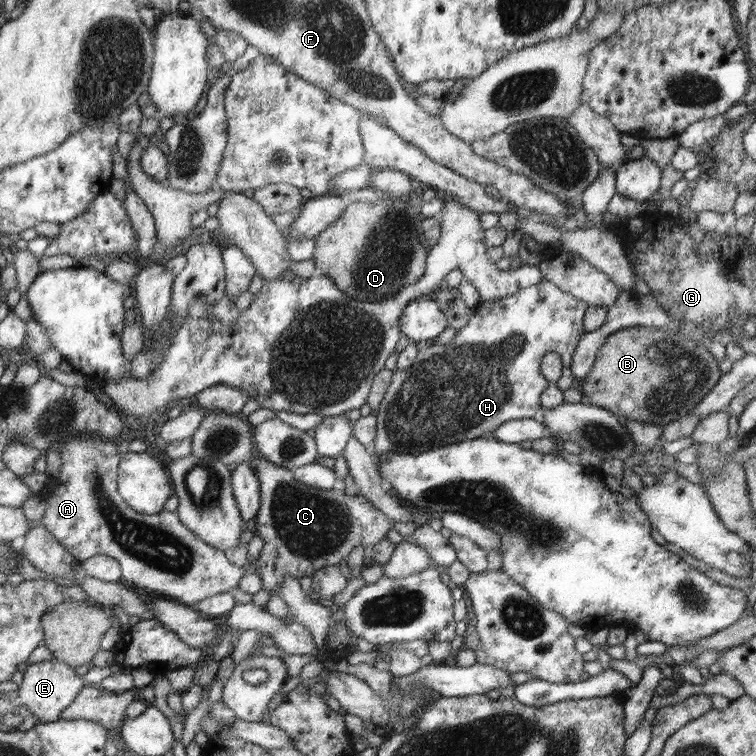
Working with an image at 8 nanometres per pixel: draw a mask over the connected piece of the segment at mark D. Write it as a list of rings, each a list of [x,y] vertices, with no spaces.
[[[386,195],[372,202],[353,202],[316,237],[315,267],[354,298],[382,302],[418,282],[427,269],[426,250],[406,212],[406,197]]]

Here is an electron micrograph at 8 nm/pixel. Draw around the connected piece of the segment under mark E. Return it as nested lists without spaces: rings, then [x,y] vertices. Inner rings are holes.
[[[52,659],[48,662],[32,664],[24,670],[24,678],[19,684],[17,701],[37,716],[38,723],[36,724],[62,720],[63,710],[71,705],[76,697],[80,696],[78,692],[83,690],[86,680],[83,676],[79,676],[74,669],[67,663]]]

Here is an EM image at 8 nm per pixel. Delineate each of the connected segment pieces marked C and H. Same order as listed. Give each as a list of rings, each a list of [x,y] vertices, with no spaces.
[[[253,456],[248,461],[255,467],[261,483],[261,507],[258,516],[254,518],[252,530],[254,534],[262,537],[263,545],[254,571],[261,576],[262,590],[270,593],[271,596],[283,586],[289,574],[298,579],[303,576],[312,577],[313,573],[324,566],[340,564],[356,546],[368,548],[378,545],[388,534],[390,526],[393,526],[393,522],[390,522],[370,499],[360,494],[345,493],[341,485],[334,489],[313,487],[300,482],[295,477],[294,470],[278,466],[263,456]]]
[[[542,279],[540,282],[532,286],[520,289],[516,294],[508,298],[498,300],[481,301],[474,308],[475,312],[464,328],[458,329],[456,335],[446,345],[433,346],[427,343],[423,350],[420,350],[410,368],[406,370],[397,370],[394,372],[391,383],[386,390],[384,400],[379,405],[379,409],[375,412],[377,416],[377,433],[374,439],[373,450],[371,451],[376,460],[386,457],[390,453],[419,453],[436,447],[454,445],[457,442],[467,441],[468,439],[480,438],[482,436],[492,436],[494,430],[499,428],[505,422],[524,418],[536,418],[539,416],[540,408],[542,408],[542,397],[547,391],[549,380],[542,374],[541,362],[543,356],[549,352],[555,352],[560,355],[563,367],[560,378],[555,382],[558,388],[563,392],[573,386],[578,386],[575,375],[571,373],[571,361],[574,360],[575,350],[578,348],[579,341],[582,340],[583,334],[586,332],[586,327],[583,323],[583,318],[586,316],[587,309],[590,308],[587,302],[574,298],[567,291],[560,290],[552,282]]]

